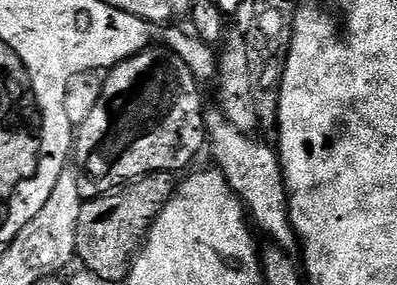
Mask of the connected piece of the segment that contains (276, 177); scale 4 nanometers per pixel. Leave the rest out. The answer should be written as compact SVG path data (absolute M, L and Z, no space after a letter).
M217 107L206 110L205 124L207 126L206 144L209 146L209 153L211 149L212 159L215 160L212 161L214 168L222 173L229 183L231 192L243 202L254 228L258 232L260 229L265 236L272 237L275 240L272 242L284 251L291 251L291 248L296 248L297 238L295 229L291 226L291 211L287 207L287 185L283 182L283 164L279 161L278 152L272 146L270 149L269 146L254 141L256 139L254 136L237 131L237 127L233 127L233 123L229 123L229 119Z

